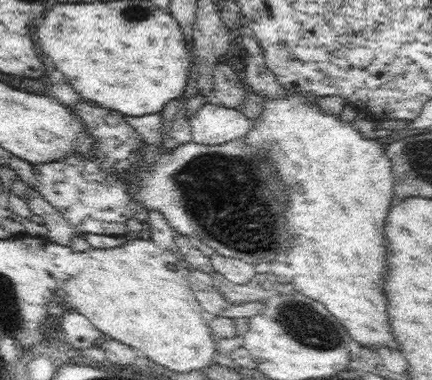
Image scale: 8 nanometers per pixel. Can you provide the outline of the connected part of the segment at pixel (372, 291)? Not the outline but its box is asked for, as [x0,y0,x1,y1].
[243,94,400,349]

